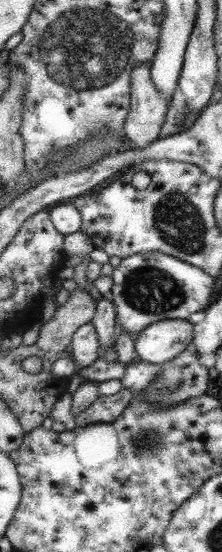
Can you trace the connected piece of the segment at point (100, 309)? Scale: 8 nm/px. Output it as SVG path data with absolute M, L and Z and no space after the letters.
M100 295L94 303L94 315L90 319L94 326L97 340L106 347L106 352L102 354L102 359L107 361L116 361L116 350L114 350L112 335L114 335L114 325L116 325L116 316L114 316L114 306L107 295Z

